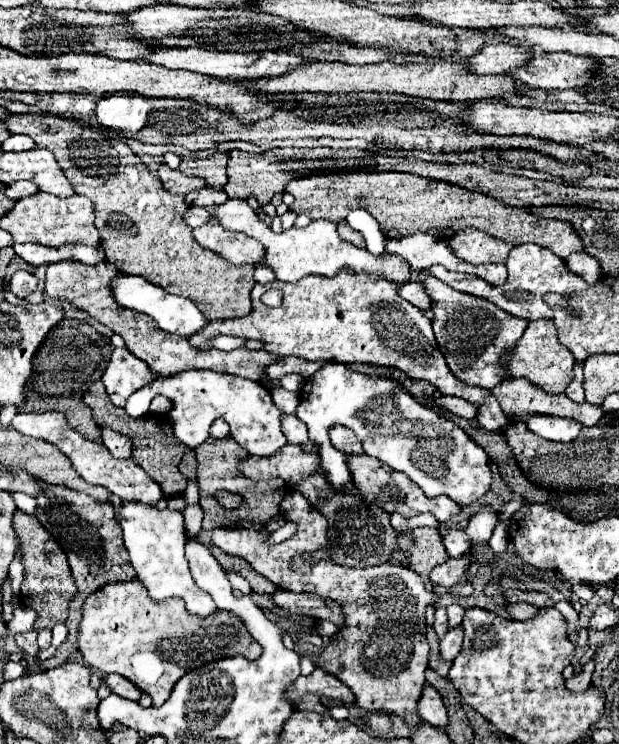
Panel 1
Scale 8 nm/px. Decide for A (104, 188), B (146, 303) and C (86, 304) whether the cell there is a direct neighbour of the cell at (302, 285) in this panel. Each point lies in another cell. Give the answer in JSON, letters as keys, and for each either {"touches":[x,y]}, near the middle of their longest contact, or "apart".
{"A":{"touches":[238,317]},"B":{"touches":[198,331]},"C":{"touches":[195,348]}}

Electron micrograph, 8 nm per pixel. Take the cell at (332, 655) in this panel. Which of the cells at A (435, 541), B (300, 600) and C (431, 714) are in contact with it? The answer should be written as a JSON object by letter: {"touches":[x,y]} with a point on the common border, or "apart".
{"A":{"touches":[417,574]},"B":{"touches":[317,595]},"C":{"touches":[418,701]}}

